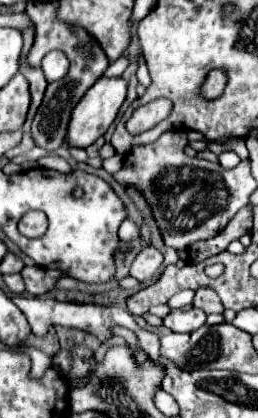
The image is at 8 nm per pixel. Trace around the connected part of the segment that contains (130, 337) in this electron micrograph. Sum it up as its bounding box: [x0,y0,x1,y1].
[110,326,138,349]

